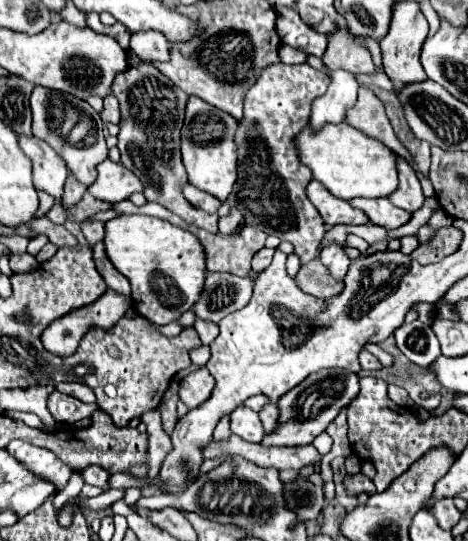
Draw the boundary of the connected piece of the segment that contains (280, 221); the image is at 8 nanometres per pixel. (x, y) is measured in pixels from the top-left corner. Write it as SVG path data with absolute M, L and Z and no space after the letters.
M273 64L265 68L245 96L245 118L239 122L235 134L239 146L239 180L227 204L235 206L247 224L291 242L301 264L319 256L325 224L305 194L313 176L299 160L299 152L295 152L295 136L307 126L311 102L327 90L327 84L327 74L309 64Z

